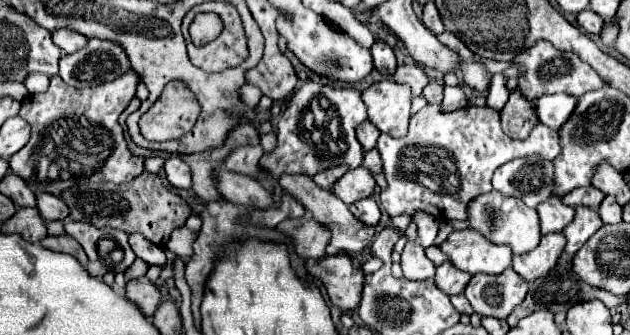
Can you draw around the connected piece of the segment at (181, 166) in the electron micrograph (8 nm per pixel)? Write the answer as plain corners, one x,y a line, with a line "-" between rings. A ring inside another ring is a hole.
171,157
165,161
165,175
167,175
167,181
177,189
191,189
193,187
189,165
185,161
181,161
179,157

